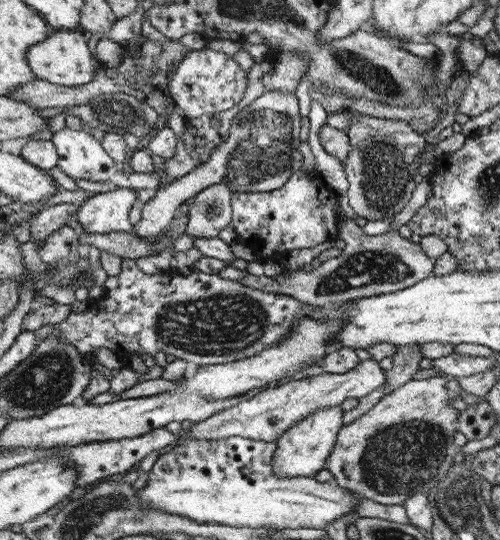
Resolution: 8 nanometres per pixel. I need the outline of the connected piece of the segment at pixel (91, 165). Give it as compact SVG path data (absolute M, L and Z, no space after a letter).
M62 123L60 130L51 135L50 142L56 151L57 163L55 165L72 179L81 178L81 180L91 180L93 182L109 180L117 187L126 189L157 189L159 186L159 176L155 171L150 173L121 173L117 167L114 167L112 159L101 149L98 141L82 129L74 130Z

